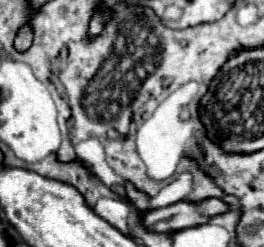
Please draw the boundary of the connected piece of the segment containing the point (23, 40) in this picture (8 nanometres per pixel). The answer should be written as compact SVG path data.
M22 27L16 37L16 49L26 51L30 45L32 45L32 31L30 31L30 27Z

